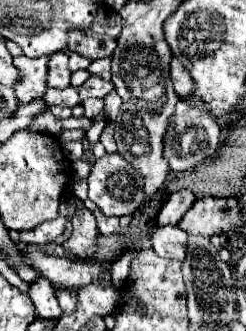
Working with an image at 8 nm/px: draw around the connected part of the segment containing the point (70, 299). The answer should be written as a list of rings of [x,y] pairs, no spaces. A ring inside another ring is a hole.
[[[57,293],[57,299],[59,299],[59,307],[63,309],[65,315],[75,311],[75,307],[77,307],[77,293]]]

